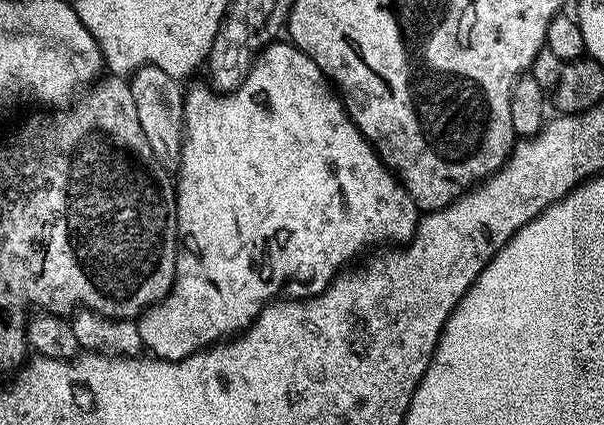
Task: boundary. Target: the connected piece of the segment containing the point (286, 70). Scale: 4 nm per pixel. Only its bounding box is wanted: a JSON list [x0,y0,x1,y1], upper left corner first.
[136,42,419,363]

